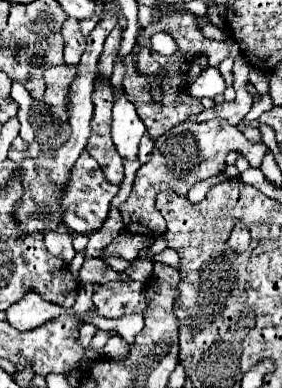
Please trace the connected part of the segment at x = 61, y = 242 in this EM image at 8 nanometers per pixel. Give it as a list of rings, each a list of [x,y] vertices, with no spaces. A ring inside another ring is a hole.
[[[61,223],[61,227],[57,227],[53,231],[45,231],[43,235],[45,235],[45,247],[51,251],[51,255],[63,259],[65,263],[69,263],[75,257],[73,237],[63,223]]]

